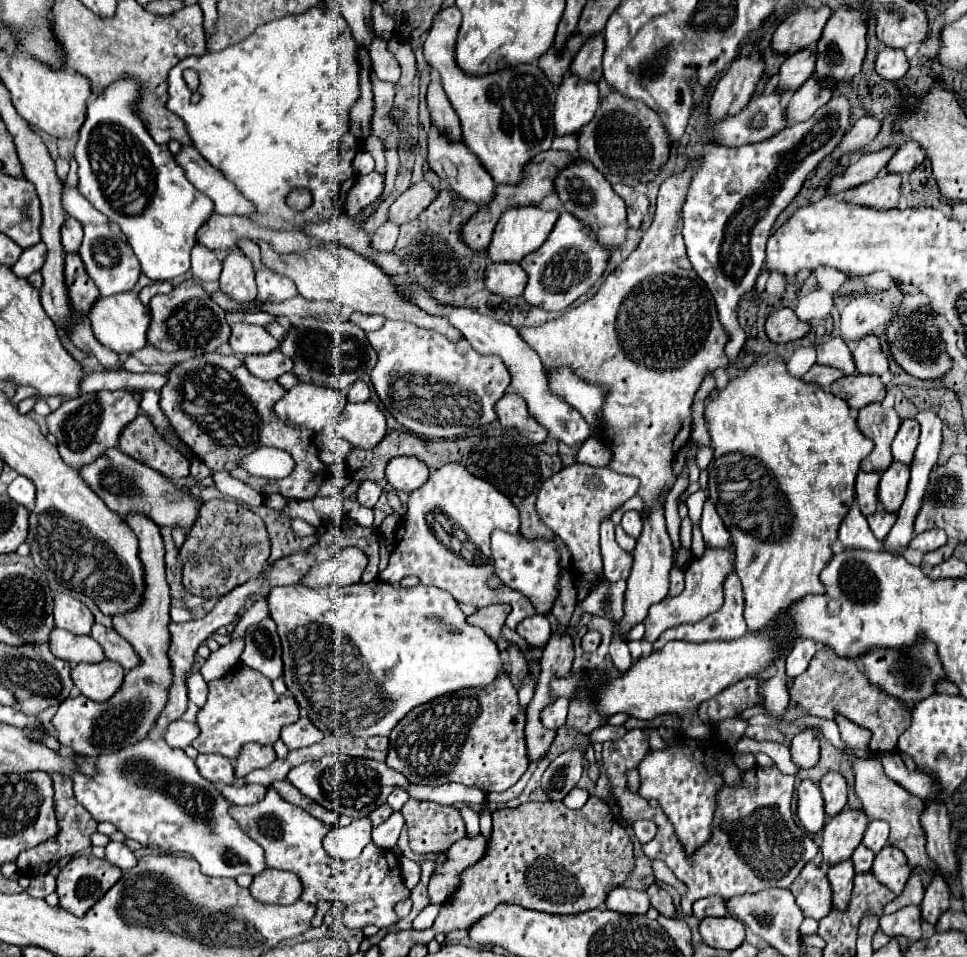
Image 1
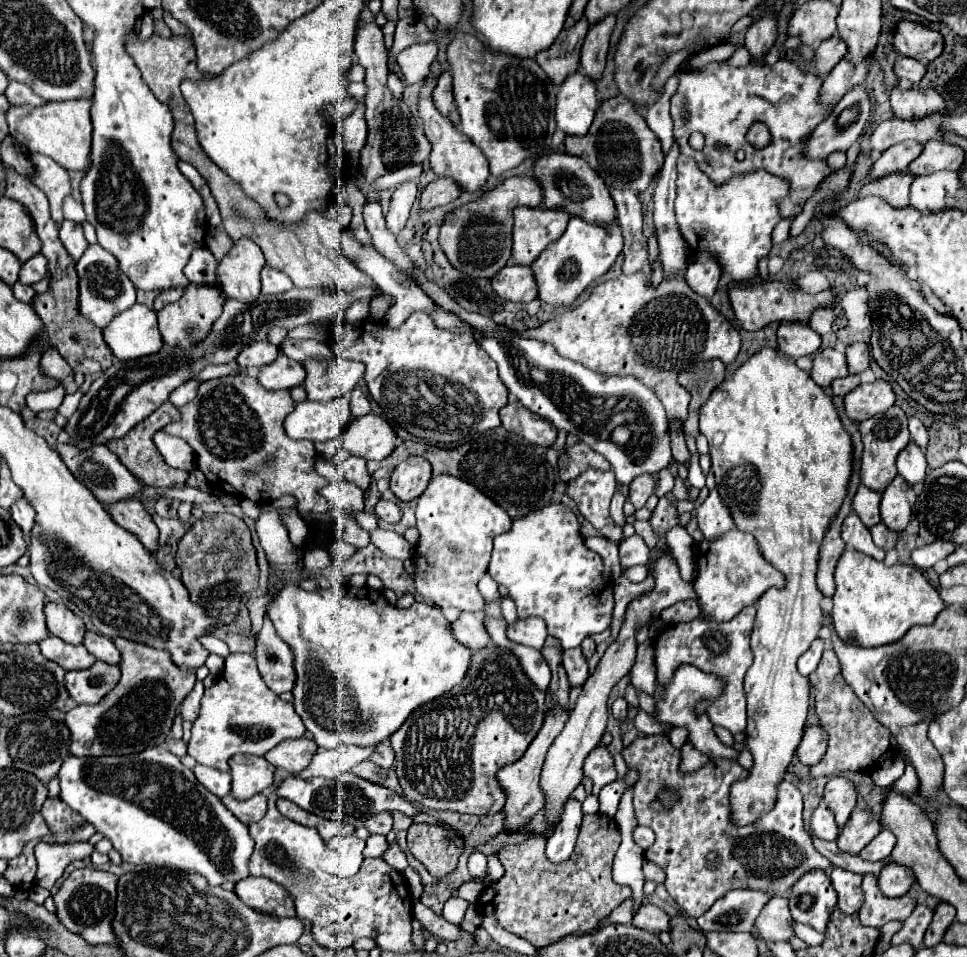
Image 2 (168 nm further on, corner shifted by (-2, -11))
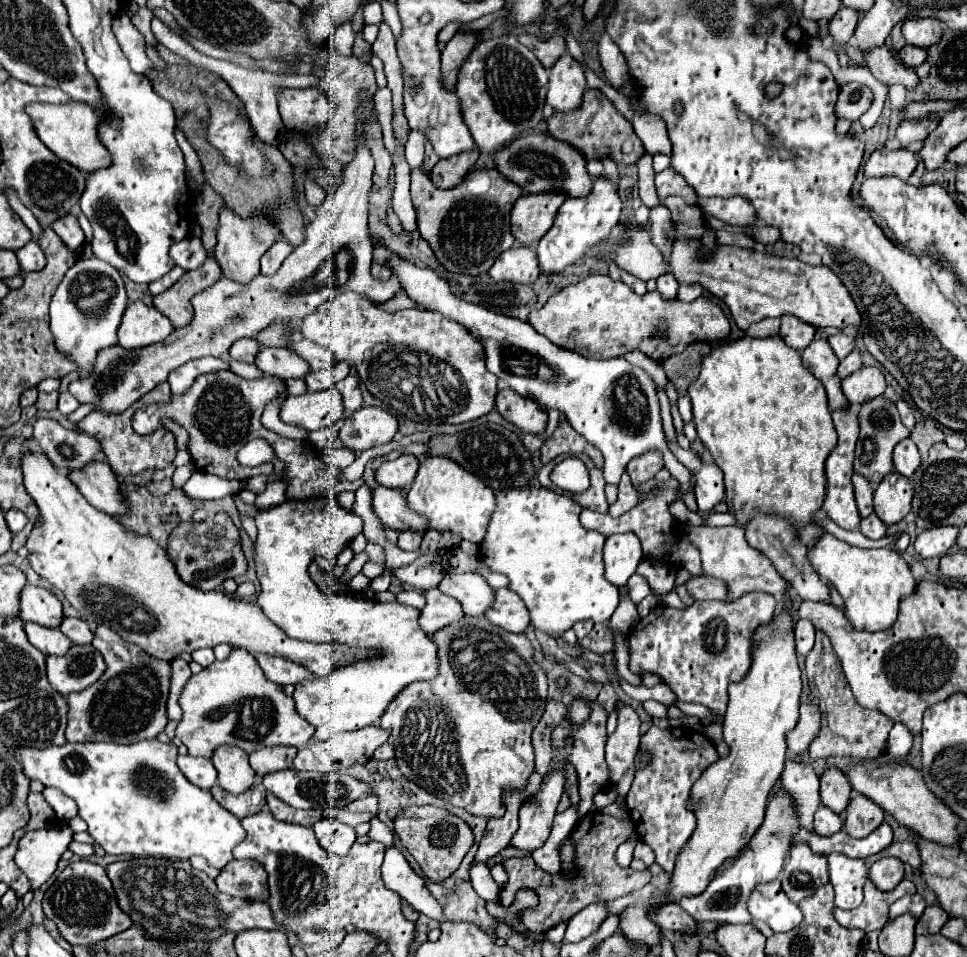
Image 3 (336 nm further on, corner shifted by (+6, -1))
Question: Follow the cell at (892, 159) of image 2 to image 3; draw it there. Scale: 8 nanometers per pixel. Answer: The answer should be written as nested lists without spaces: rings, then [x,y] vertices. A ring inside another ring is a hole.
[[[924,120],[924,122],[904,122],[896,130],[896,138],[900,142],[900,148],[906,148],[912,142],[922,142],[934,128],[938,126],[938,120]]]

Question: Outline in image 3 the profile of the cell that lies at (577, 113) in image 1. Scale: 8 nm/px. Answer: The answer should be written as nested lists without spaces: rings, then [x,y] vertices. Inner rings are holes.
[[[564,54],[550,70],[546,102],[556,112],[570,114],[582,106],[584,90],[586,90],[586,78],[582,66],[570,54]]]

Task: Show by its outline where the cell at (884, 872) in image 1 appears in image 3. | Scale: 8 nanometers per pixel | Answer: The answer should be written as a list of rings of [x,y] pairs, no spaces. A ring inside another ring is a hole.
[[[880,858],[870,866],[870,880],[882,892],[894,890],[904,878],[904,862],[898,858]]]

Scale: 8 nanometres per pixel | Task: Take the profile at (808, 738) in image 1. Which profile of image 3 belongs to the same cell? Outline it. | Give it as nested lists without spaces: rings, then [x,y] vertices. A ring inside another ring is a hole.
[[[816,702],[800,704],[800,720],[786,738],[790,754],[796,756],[796,754],[804,754],[808,750],[808,746],[812,744],[812,740],[816,738],[816,734],[820,730],[820,720],[822,720],[822,714],[820,714],[820,708],[816,706]]]

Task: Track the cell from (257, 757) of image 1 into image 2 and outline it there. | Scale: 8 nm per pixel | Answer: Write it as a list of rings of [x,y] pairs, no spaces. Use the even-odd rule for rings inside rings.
[[[238,754],[230,760],[232,790],[230,794],[238,800],[248,800],[252,794],[260,794],[272,786],[274,768],[260,756]]]

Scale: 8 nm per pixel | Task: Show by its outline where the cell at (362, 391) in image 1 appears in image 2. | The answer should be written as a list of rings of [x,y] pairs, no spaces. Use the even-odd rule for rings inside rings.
[[[356,386],[350,392],[350,410],[352,410],[352,416],[354,418],[364,416],[364,414],[370,412],[370,400],[364,396],[364,392],[360,390],[360,386]]]

